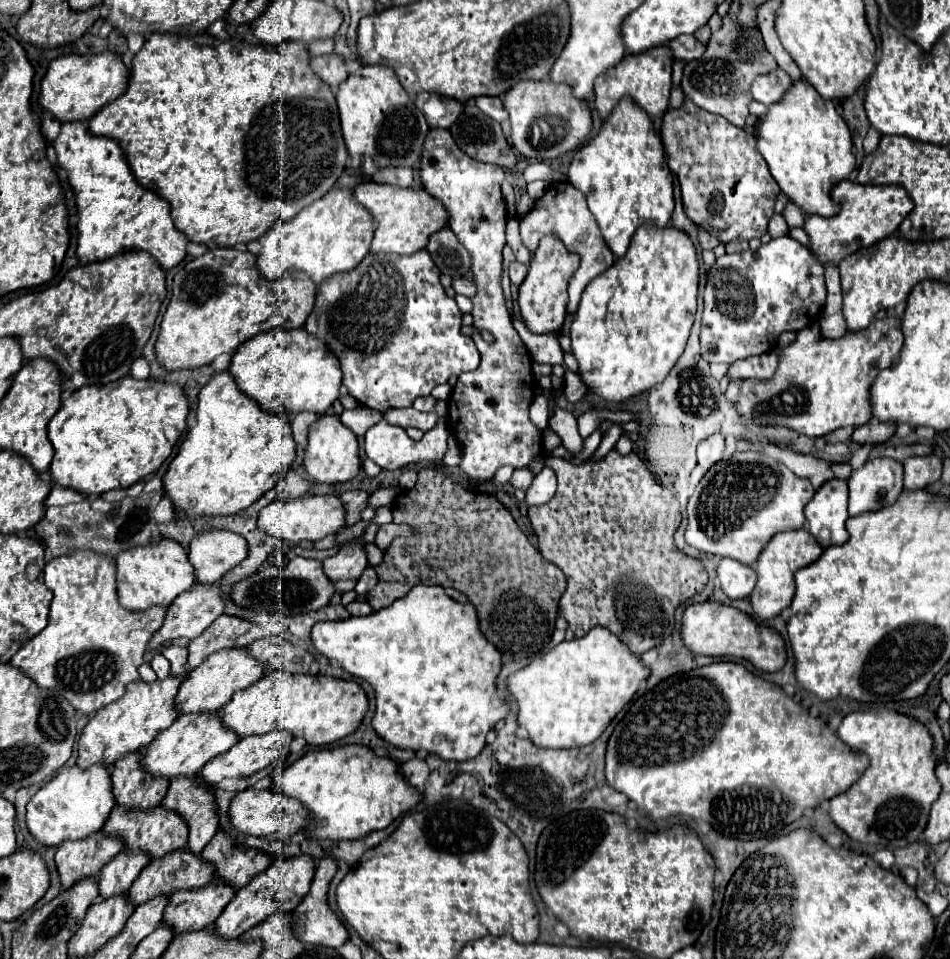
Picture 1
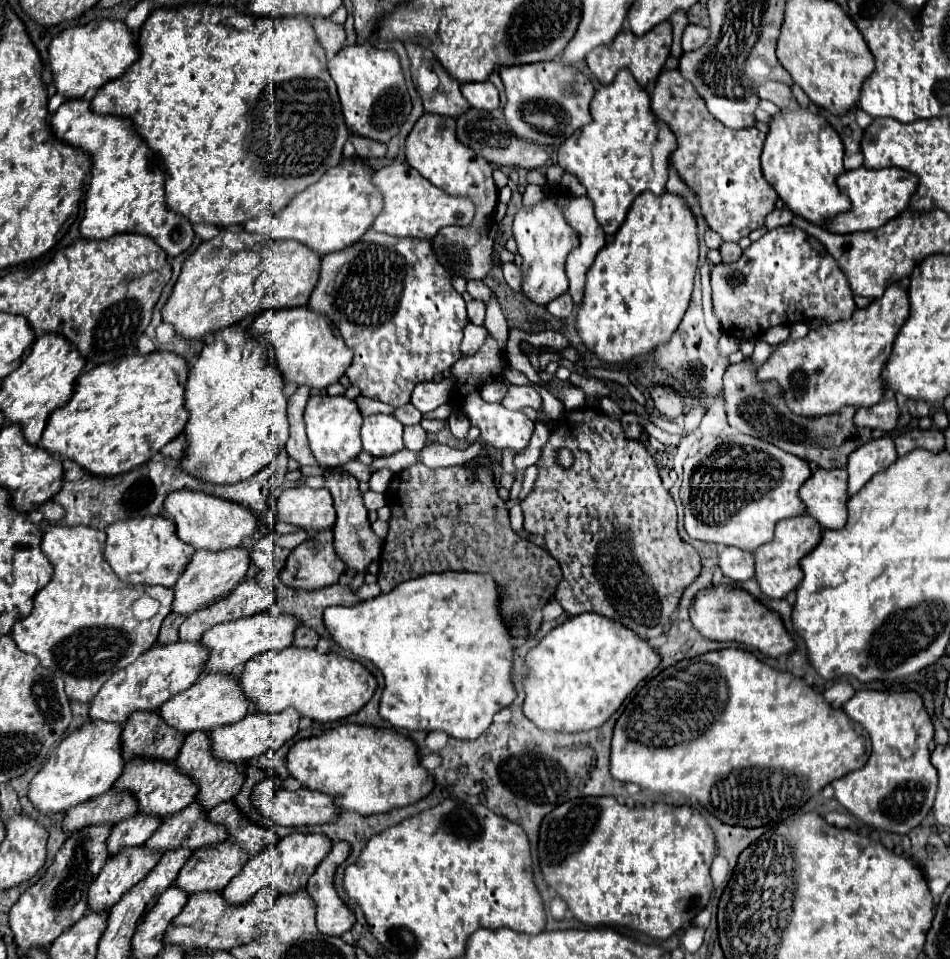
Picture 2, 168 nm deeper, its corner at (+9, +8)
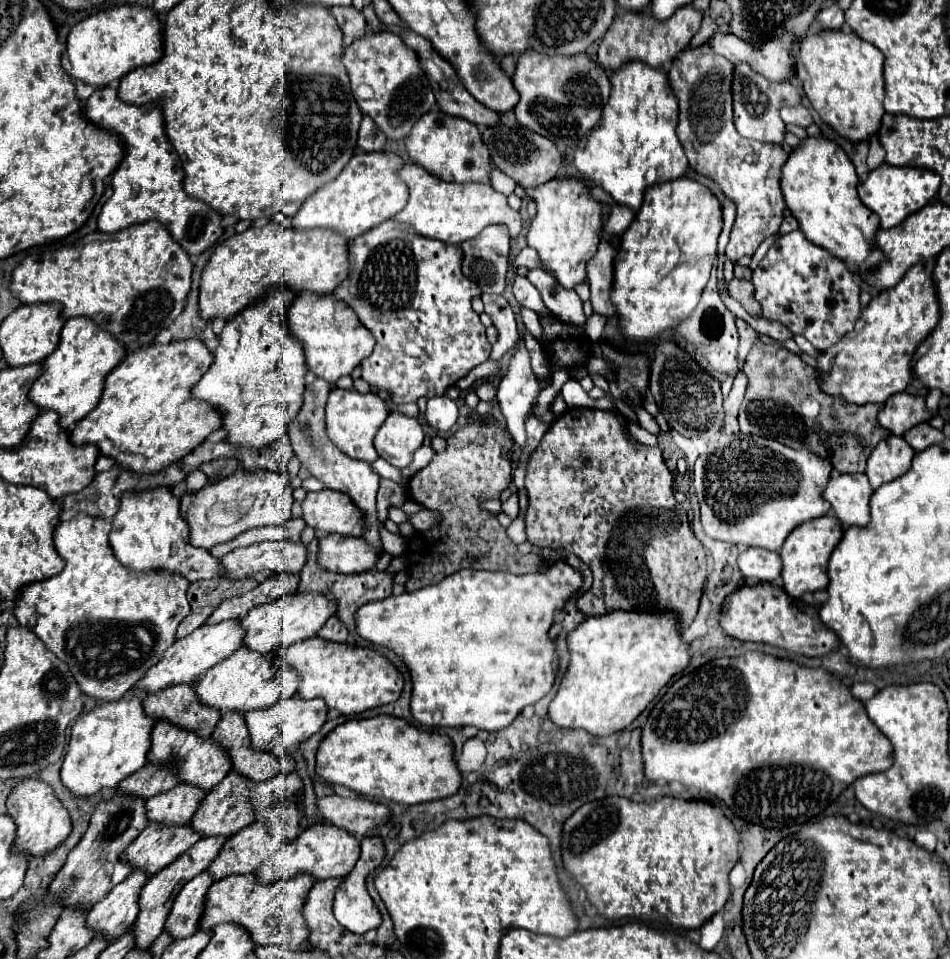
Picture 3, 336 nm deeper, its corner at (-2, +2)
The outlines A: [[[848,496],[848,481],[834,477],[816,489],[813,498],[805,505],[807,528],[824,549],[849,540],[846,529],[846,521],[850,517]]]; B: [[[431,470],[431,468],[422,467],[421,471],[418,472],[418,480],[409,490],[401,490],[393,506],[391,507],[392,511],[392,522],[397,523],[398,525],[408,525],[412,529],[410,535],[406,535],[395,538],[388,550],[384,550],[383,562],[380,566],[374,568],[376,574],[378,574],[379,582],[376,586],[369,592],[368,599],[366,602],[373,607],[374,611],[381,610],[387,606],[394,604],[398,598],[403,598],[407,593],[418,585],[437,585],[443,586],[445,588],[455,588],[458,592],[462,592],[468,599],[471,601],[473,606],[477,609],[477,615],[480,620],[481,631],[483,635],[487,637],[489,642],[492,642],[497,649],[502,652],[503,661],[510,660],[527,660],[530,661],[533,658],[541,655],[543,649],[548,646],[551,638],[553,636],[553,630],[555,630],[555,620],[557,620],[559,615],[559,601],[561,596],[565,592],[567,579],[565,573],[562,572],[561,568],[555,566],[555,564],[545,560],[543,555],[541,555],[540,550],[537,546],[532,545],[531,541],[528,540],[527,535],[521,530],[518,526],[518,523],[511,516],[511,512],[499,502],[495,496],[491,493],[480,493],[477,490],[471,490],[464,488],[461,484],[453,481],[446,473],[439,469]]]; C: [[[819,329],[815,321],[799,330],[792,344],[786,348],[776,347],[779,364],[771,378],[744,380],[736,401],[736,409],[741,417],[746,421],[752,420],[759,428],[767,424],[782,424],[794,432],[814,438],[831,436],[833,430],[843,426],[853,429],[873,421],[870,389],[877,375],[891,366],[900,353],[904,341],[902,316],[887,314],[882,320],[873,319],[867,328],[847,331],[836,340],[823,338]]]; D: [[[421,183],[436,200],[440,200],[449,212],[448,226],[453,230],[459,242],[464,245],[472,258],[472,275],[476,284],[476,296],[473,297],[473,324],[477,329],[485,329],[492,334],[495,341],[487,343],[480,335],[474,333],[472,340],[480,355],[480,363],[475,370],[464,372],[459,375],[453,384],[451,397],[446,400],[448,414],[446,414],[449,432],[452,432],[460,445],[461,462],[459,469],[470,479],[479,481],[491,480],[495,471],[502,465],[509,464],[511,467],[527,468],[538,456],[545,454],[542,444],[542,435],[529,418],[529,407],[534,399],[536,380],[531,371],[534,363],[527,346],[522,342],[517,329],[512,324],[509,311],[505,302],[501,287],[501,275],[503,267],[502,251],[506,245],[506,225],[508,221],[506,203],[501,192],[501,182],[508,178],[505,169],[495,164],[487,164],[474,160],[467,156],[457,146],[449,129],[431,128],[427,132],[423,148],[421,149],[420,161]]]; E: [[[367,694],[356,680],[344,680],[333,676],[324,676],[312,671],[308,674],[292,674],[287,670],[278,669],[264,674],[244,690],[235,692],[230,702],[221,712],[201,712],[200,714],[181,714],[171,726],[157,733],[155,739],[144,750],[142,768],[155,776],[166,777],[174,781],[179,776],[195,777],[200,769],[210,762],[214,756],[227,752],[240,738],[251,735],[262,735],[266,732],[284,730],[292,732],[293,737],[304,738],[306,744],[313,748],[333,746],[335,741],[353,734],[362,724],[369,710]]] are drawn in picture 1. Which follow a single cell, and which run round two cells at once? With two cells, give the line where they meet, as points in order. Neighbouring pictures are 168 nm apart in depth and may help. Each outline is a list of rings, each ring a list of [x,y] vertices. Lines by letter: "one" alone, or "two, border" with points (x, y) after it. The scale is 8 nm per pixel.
A: one
B: one
C: one
D: one
E: two, border (221, 712), (222, 721), (240, 737)

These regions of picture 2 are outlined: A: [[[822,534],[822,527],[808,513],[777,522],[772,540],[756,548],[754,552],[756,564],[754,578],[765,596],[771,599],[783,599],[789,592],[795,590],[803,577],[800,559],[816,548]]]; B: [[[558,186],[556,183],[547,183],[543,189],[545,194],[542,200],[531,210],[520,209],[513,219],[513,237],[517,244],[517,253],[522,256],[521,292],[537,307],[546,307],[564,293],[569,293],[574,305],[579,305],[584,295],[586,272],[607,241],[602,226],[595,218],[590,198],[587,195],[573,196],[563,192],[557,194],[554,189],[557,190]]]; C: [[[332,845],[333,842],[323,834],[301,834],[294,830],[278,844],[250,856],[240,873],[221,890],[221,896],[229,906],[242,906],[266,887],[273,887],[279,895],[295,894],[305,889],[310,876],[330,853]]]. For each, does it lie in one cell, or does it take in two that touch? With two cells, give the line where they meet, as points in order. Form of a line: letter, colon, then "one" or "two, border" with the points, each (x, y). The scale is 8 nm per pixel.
A: one
B: two, border (557, 194), (554, 202), (578, 238), (578, 244), (564, 263), (567, 292)
C: one

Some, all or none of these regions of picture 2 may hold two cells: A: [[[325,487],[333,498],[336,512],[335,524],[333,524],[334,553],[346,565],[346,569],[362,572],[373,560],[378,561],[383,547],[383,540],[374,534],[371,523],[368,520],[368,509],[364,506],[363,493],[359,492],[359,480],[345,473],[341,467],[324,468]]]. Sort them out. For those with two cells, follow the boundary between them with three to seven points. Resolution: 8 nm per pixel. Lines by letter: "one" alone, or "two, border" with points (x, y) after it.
A: one

